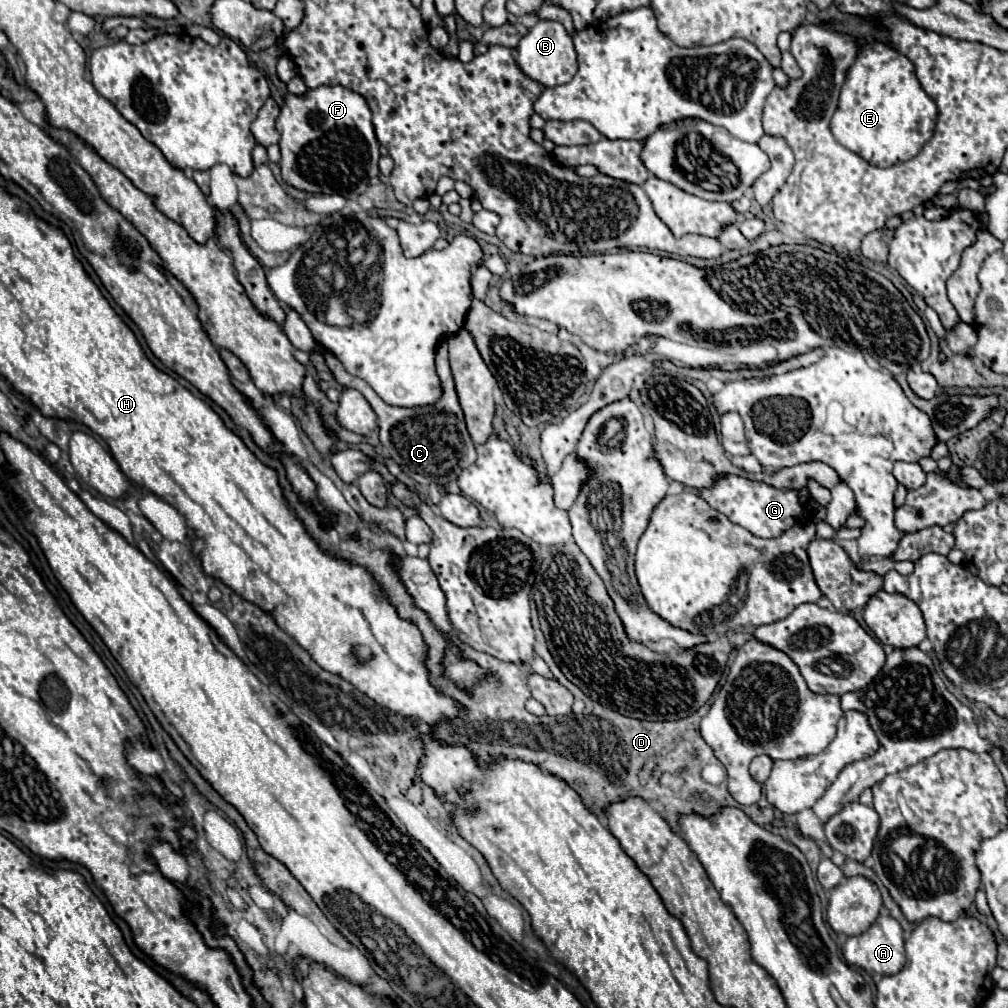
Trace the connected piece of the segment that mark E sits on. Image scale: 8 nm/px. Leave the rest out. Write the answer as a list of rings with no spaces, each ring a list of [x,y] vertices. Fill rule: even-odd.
[[[860,42],[830,122],[834,138],[868,164],[886,168],[914,158],[932,138],[936,118],[936,102],[922,90],[912,62],[884,42]]]

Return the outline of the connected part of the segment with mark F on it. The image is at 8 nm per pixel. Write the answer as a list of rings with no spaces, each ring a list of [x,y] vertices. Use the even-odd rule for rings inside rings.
[[[320,86],[306,90],[302,96],[286,94],[276,128],[282,134],[282,178],[290,186],[306,192],[356,198],[364,194],[370,184],[378,182],[380,144],[374,136],[370,108],[360,94],[344,86]]]

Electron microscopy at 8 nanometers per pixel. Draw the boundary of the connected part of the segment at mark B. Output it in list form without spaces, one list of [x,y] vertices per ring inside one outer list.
[[[538,20],[528,30],[528,34],[520,40],[516,52],[518,52],[516,62],[522,68],[522,72],[544,86],[566,84],[578,72],[578,60],[576,60],[572,34],[568,34],[566,28],[556,20]]]

